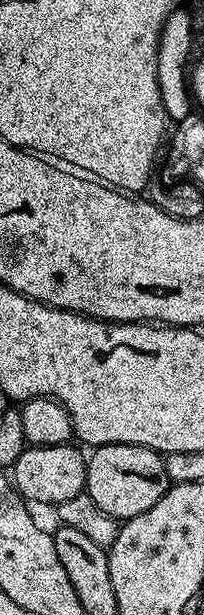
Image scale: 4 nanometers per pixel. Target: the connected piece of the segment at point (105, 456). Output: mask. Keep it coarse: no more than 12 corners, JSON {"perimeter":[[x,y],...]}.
{"perimeter":[[100,445],[86,493],[120,522],[169,488],[164,454]]}

